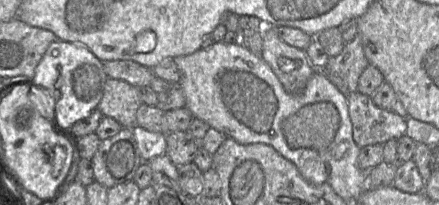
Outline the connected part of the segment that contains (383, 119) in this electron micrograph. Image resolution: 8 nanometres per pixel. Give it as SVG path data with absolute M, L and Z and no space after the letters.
M357 90L348 96L348 102L354 140L361 148L406 133L407 119L378 104L373 95Z

